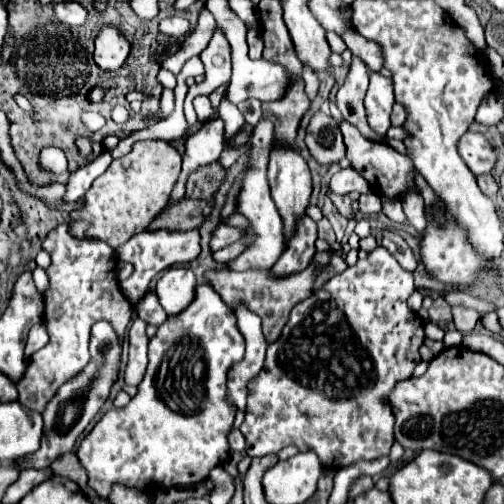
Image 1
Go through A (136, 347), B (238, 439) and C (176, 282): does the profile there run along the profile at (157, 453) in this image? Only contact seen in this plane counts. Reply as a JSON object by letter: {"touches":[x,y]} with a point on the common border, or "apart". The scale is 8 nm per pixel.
{"A":{"touches":[147,362]},"B":{"touches":[227,441]},"C":{"touches":[188,306]}}

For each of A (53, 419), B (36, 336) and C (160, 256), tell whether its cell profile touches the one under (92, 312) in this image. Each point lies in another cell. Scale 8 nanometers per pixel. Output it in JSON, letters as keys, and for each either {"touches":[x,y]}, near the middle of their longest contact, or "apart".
{"A":{"touches":[74,374]},"B":{"touches":[47,341]},"C":{"touches":[124,294]}}

